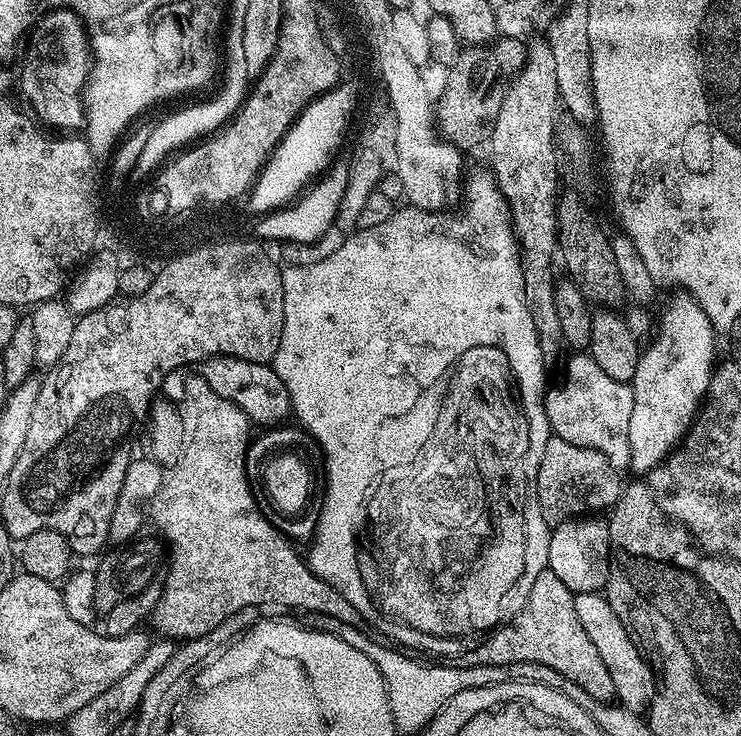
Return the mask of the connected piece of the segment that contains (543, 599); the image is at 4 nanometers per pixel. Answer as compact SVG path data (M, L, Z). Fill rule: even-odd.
M549 571L538 574L530 590L530 598L526 598L526 606L522 606L518 614L507 617L491 634L485 635L482 639L485 640L477 648L465 654L463 663L481 664L484 668L512 664L550 666L550 670L558 670L558 674L570 678L570 682L578 682L590 698L615 701L614 678L610 678L610 670L606 670L606 662L602 662L598 646L590 642L590 634L582 628L575 602L575 595L566 582L558 578L558 574Z

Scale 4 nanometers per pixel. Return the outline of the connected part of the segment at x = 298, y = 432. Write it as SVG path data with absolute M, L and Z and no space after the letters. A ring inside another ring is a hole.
M299 426L284 427L269 427L267 430L261 431L264 433L257 440L255 437L249 443L246 454L248 484L252 488L256 504L262 510L262 514L279 532L283 532L285 536L296 542L307 541L316 528L320 517L320 507L324 505L324 485L326 483L324 453L320 451L320 446L314 437L308 435L303 428Z

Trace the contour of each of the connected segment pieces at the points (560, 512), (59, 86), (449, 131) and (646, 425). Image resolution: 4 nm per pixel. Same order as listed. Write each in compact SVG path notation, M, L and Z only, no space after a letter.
M552 435L546 442L546 451L542 454L542 466L538 466L538 478L534 483L538 486L538 502L542 505L542 518L550 525L565 524L568 520L583 517L585 514L600 514L600 511L611 509L618 502L622 491L621 473L610 466L610 458L606 454L598 454L598 450L590 450L586 446L574 446L574 442L566 442Z
M67 8L56 9L41 17L28 36L30 48L18 76L20 88L32 106L31 111L43 124L54 128L81 129L84 125L83 90L91 72L91 39L83 21Z
M515 36L497 37L490 45L465 47L455 62L449 65L442 98L436 102L434 120L439 135L461 150L487 143L502 106L505 83L520 71L526 56L525 43Z
M680 298L660 320L656 344L641 351L638 370L632 379L634 411L630 414L631 471L647 474L657 468L668 453L684 439L708 394L708 383L716 356L717 333L696 301Z

